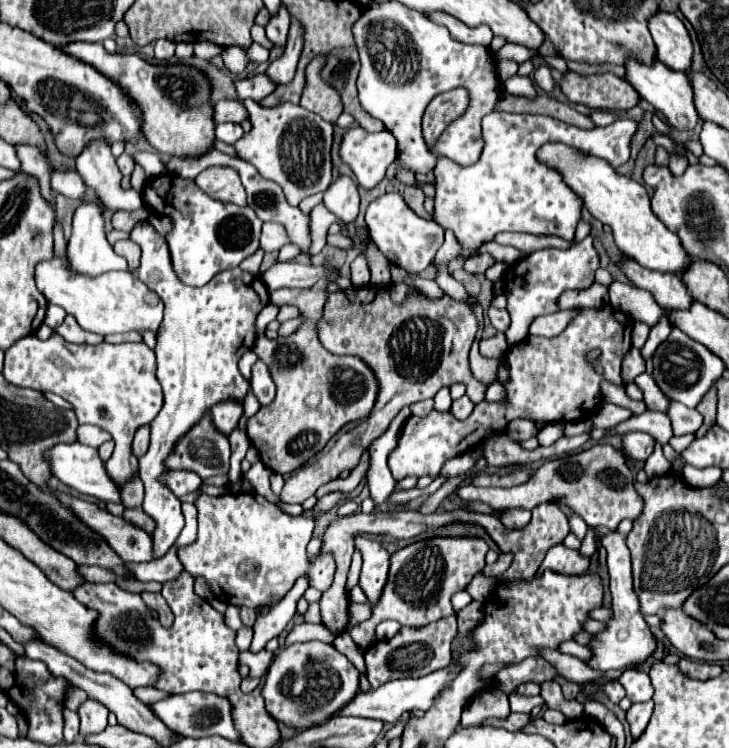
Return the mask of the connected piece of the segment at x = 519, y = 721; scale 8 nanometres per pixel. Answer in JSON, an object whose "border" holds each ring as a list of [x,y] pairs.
{"border":[[[511,712],[509,716],[507,716],[507,720],[499,720],[499,718],[489,718],[489,720],[485,720],[485,722],[481,722],[483,726],[501,726],[501,728],[507,728],[507,730],[521,730],[527,722],[529,722],[531,718],[529,718],[529,714],[515,714],[515,712]]]}

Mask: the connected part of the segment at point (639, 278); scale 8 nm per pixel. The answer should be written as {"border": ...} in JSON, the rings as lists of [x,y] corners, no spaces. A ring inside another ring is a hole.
{"border":[[[627,256],[623,258],[619,268],[637,288],[649,290],[663,310],[665,308],[671,308],[671,310],[689,308],[693,298],[689,296],[689,290],[685,288],[685,284],[681,284],[677,274],[641,268],[633,258],[627,258]]]}

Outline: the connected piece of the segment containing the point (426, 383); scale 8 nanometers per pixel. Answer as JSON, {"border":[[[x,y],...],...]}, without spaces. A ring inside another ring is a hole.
{"border":[[[371,286],[359,290],[339,290],[327,296],[317,334],[329,352],[361,358],[373,370],[379,392],[373,412],[361,424],[345,432],[325,456],[319,456],[315,462],[301,466],[287,476],[279,496],[285,504],[301,504],[313,496],[319,486],[339,478],[343,470],[353,470],[363,448],[367,448],[389,428],[401,408],[433,398],[441,386],[463,382],[467,386],[467,396],[475,404],[485,398],[487,386],[473,378],[467,360],[469,348],[477,334],[477,318],[473,316],[469,304],[457,302],[451,296],[439,300],[411,296],[403,306],[397,306],[389,300],[389,288]]]}

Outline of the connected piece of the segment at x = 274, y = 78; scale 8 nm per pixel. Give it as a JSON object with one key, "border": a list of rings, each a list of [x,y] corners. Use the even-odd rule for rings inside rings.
{"border":[[[291,18],[291,30],[287,36],[287,46],[281,58],[277,58],[275,62],[269,64],[269,68],[265,70],[265,76],[273,82],[273,84],[289,84],[297,72],[297,62],[299,62],[299,54],[303,48],[303,28],[301,24],[297,24],[297,20]]]}

